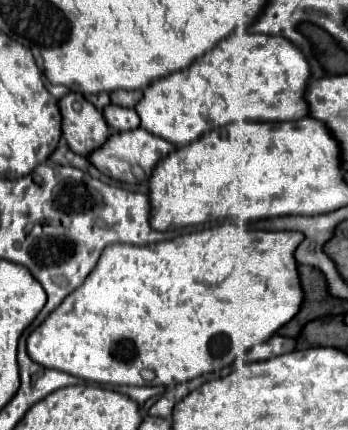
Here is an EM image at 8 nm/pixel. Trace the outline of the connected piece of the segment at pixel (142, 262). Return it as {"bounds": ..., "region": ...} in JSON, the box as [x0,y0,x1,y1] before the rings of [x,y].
{"bounds":[28,223,304,385],"region":[[[222,223],[212,229],[186,233],[170,241],[154,243],[154,245],[110,245],[102,251],[100,261],[96,263],[92,275],[84,281],[82,287],[78,287],[74,293],[70,293],[54,313],[46,317],[46,321],[36,327],[28,337],[28,355],[32,361],[38,361],[44,367],[58,369],[64,373],[70,373],[74,377],[80,377],[84,381],[94,381],[102,385],[144,385],[144,379],[140,377],[142,369],[154,371],[154,383],[166,385],[178,385],[186,383],[190,379],[196,379],[200,375],[212,373],[214,369],[224,369],[234,365],[242,357],[242,353],[248,353],[254,345],[266,343],[280,327],[284,327],[302,307],[304,293],[298,277],[298,261],[296,261],[296,249],[304,241],[304,235],[298,231],[246,231],[246,227],[238,227],[234,223]]]}

